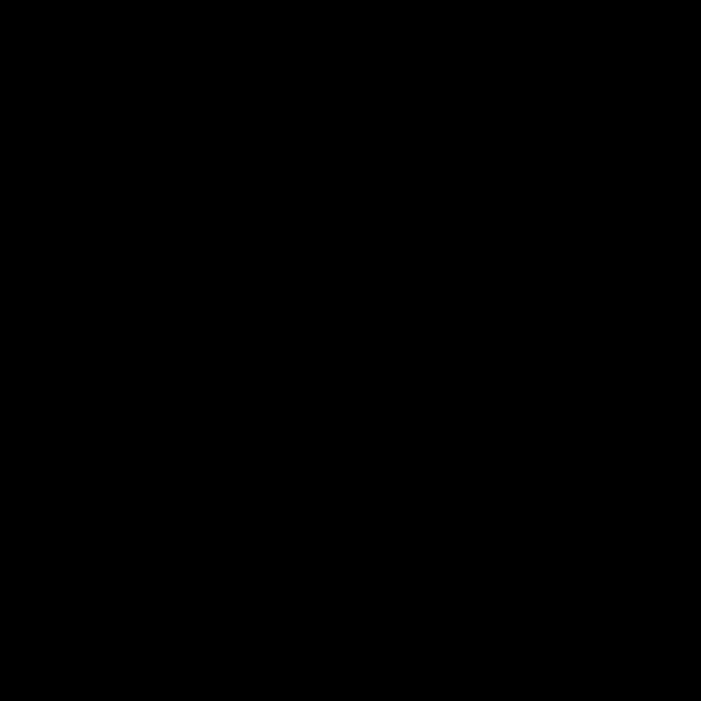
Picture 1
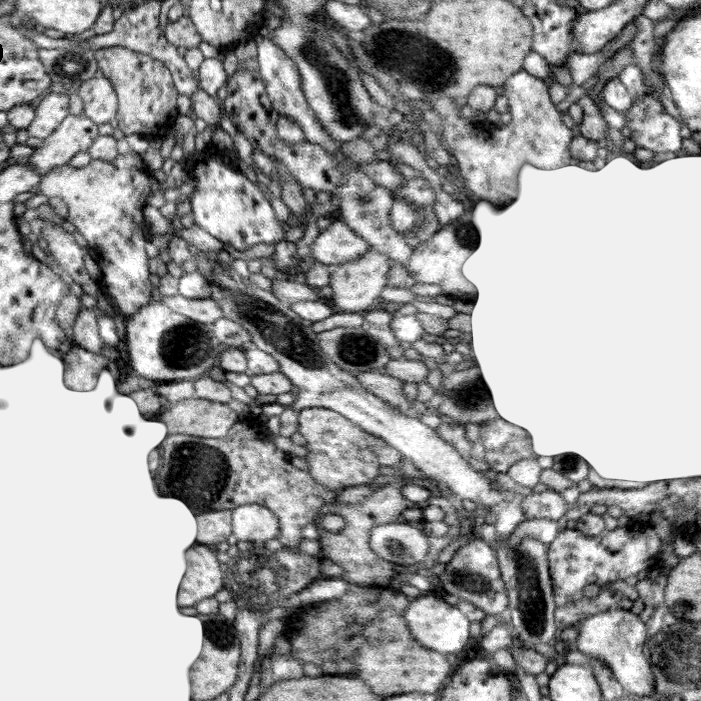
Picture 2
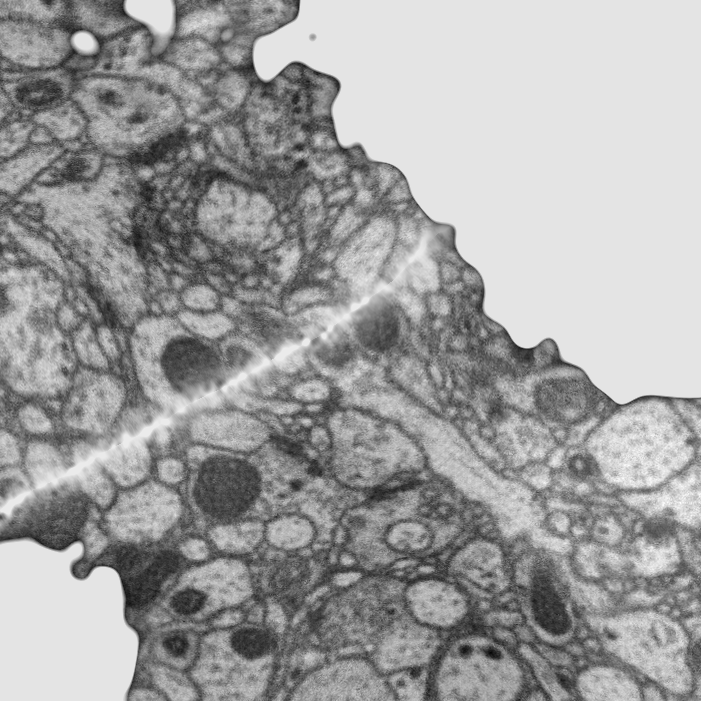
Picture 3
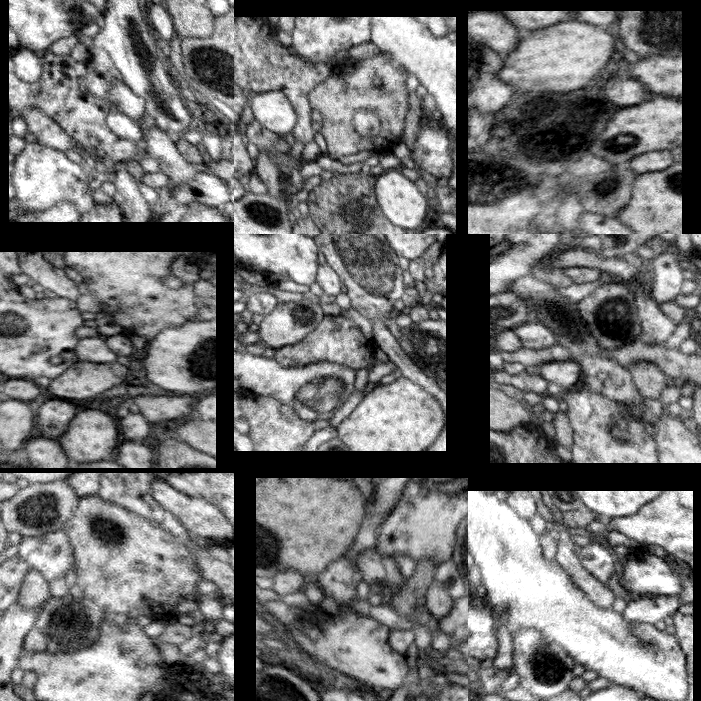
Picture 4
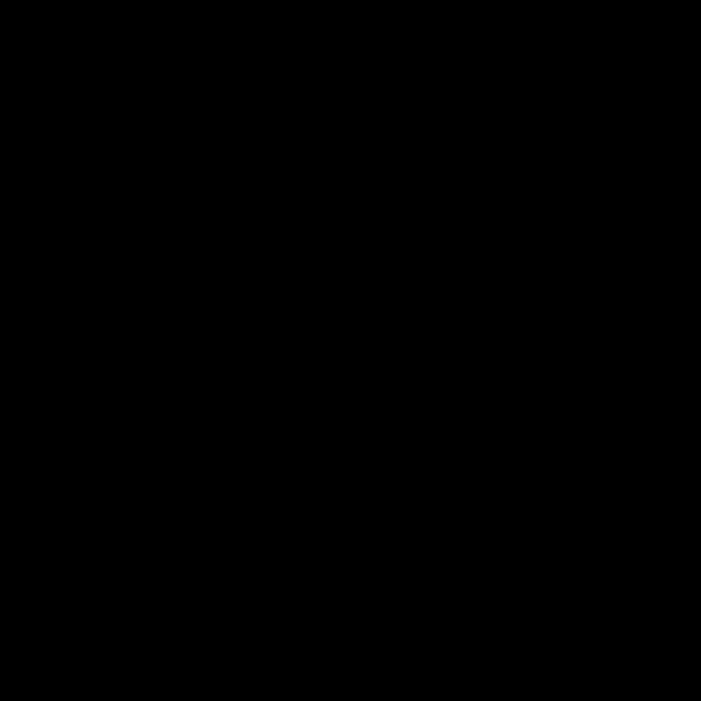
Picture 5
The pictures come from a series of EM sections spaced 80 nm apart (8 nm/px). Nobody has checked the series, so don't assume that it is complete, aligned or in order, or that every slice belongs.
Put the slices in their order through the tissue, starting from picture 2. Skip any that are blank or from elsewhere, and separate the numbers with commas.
2, 3, 4

